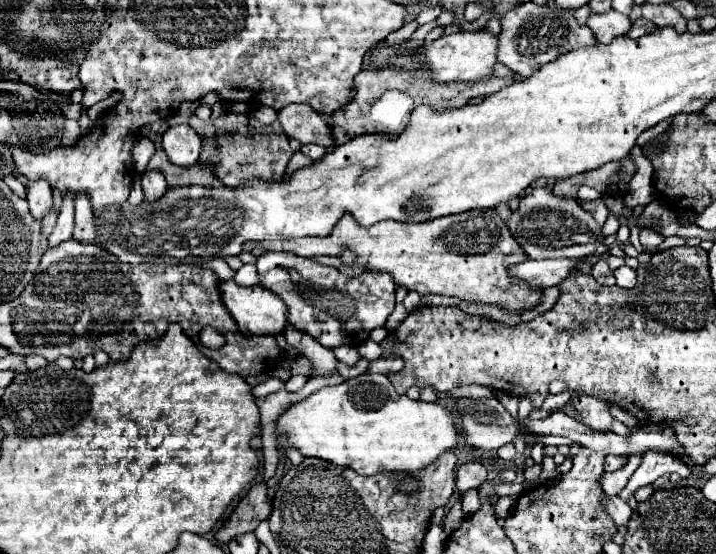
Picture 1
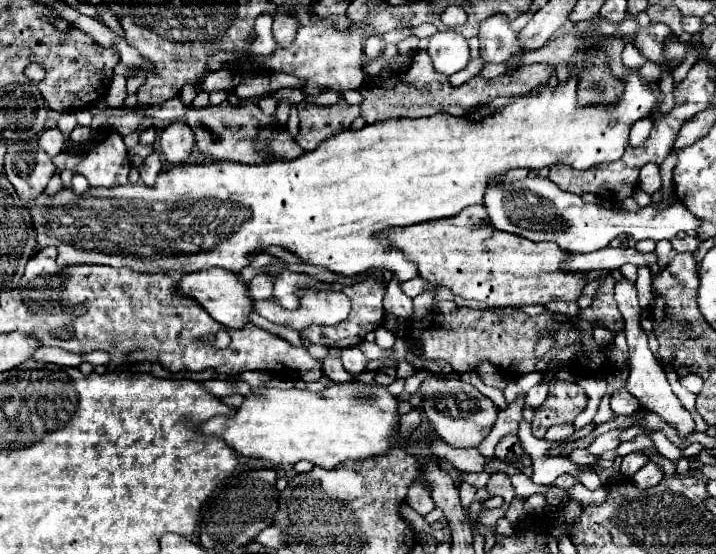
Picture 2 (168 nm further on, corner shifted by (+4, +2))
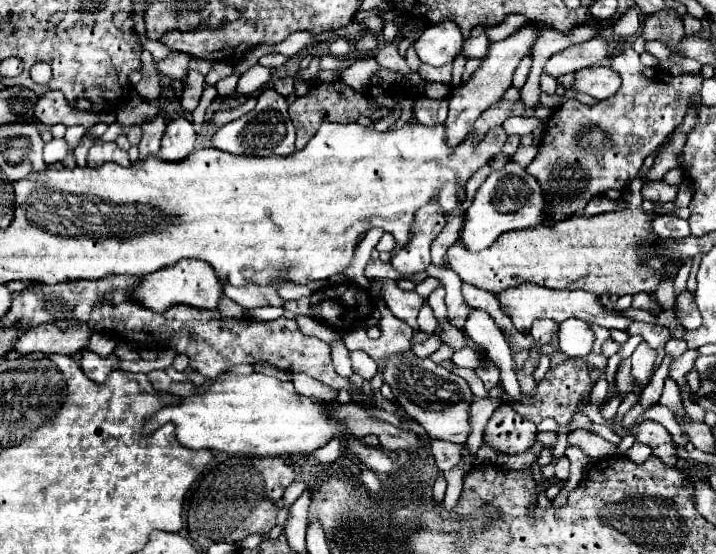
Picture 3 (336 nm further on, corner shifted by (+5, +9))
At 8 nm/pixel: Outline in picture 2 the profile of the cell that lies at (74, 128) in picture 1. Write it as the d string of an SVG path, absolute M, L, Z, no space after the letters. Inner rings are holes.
M48 129L48 131L44 131L42 133L42 137L40 137L40 147L44 147L44 151L50 155L50 157L54 157L54 155L58 155L60 151L62 151L62 147L64 147L64 135L58 131L58 129Z

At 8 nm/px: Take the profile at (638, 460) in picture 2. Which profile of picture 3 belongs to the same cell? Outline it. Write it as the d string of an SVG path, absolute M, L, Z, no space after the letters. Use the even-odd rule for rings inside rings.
M634 442L626 456L637 465L643 464L652 454L651 448L643 443Z

